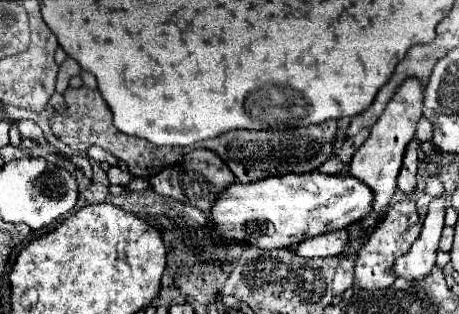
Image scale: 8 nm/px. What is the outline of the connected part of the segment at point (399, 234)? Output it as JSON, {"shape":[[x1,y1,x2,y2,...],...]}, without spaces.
{"shape":[[403,199,397,205,393,205,387,215,381,219,381,223,375,227,375,231,371,233,369,241,361,247,359,255,357,255,357,263,355,263,355,285,359,285,361,289,383,289,389,287,391,281,395,281,395,275,389,273,389,267,395,263,397,257,405,255,411,245,415,243,415,239,419,237,421,231,421,223,417,217,417,207,413,203,413,199]]}

